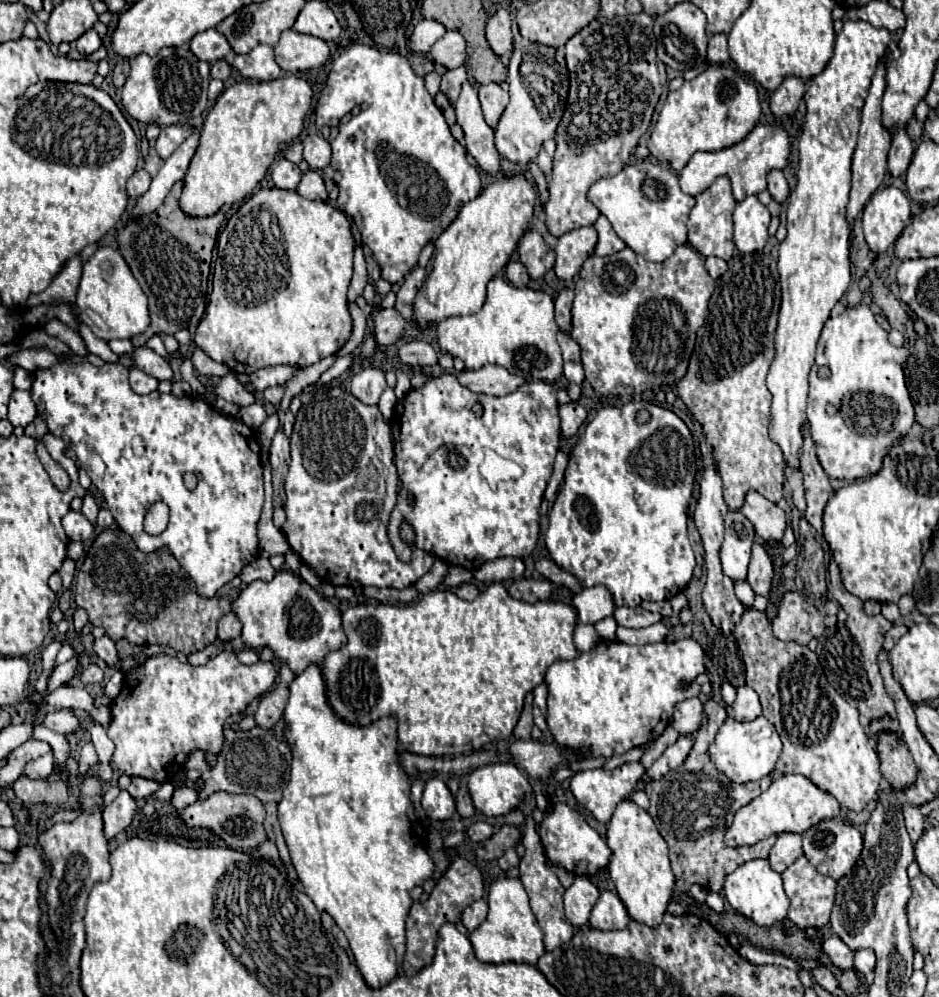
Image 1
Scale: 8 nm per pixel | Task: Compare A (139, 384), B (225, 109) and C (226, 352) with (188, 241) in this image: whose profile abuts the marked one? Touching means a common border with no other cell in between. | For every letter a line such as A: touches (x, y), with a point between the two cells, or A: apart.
A: apart
B: touches (190, 214)
C: touches (202, 315)

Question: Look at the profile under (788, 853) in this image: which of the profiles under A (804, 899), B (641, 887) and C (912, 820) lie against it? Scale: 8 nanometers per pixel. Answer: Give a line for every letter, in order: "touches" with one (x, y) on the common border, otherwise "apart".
A: touches (791, 863)
B: apart
C: apart

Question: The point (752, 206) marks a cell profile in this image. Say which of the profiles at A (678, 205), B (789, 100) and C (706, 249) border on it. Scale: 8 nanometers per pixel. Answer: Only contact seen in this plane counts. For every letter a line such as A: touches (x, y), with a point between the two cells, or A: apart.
A: apart
B: apart
C: touches (733, 228)

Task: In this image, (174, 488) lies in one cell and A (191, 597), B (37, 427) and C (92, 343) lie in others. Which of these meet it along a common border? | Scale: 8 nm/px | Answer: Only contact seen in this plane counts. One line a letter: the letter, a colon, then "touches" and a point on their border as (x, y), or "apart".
A: touches (171, 553)
B: touches (45, 423)
C: touches (110, 362)

